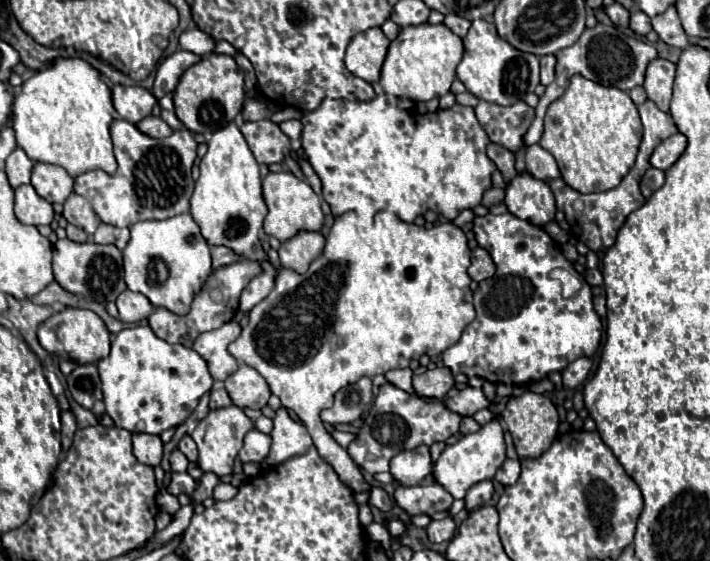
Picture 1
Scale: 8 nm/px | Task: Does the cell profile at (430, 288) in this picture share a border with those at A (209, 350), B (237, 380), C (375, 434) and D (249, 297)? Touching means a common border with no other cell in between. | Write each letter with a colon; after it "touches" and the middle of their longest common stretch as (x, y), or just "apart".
A: touches (231, 343)
B: touches (259, 374)
C: touches (351, 457)
D: touches (268, 294)

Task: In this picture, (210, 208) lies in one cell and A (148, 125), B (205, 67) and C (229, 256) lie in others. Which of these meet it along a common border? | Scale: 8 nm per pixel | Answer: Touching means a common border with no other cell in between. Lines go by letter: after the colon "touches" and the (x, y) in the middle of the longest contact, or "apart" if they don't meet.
A: apart
B: touches (223, 127)
C: touches (230, 248)

